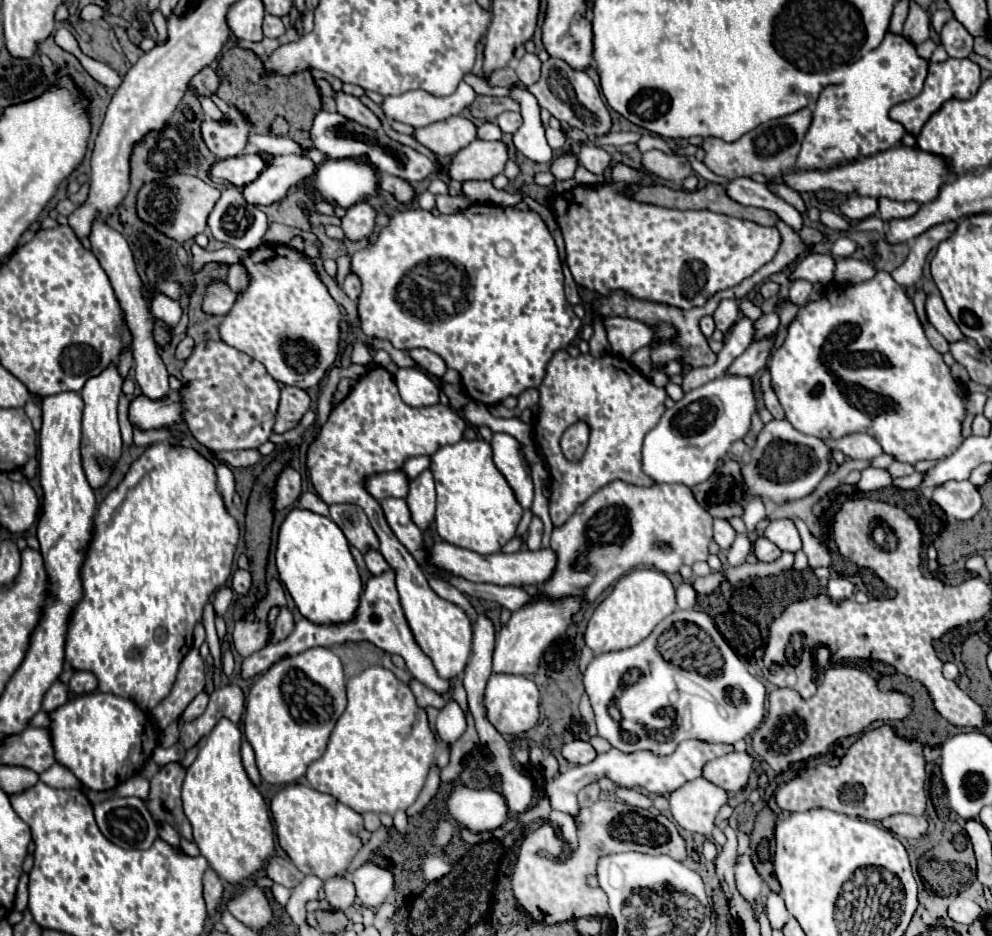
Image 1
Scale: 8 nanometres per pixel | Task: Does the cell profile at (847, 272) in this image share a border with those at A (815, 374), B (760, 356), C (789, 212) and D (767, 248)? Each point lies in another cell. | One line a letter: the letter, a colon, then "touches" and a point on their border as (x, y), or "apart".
A: touches (855, 282)
B: apart
C: apart
D: apart

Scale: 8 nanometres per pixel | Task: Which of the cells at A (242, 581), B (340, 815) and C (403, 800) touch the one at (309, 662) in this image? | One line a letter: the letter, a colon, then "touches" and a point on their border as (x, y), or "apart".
A: apart
B: touches (289, 784)
C: touches (331, 732)

